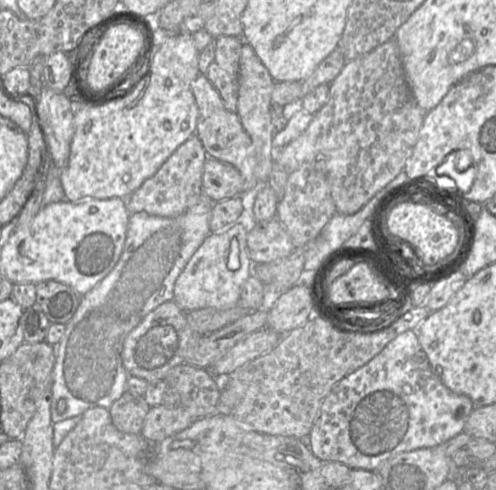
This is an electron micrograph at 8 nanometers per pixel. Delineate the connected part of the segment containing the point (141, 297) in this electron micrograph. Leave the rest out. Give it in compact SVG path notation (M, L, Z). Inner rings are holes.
M201 194L194 205L192 205L184 213L176 217L165 218L150 215L146 212L130 214L124 247L117 264L111 270L111 272L107 276L105 276L94 288L92 288L89 292L81 297L79 306L76 309L75 314L66 323L66 329L62 339L57 345L53 345L56 346L55 365L52 371L52 399L50 406L51 420L53 424L59 423L69 418L81 416L86 410L97 406L109 410L113 402L119 399L127 390L127 380L129 378L129 374L123 365L121 356L123 342L126 336L142 321L142 319L148 313L150 313L152 310L165 303L166 301L173 300L174 285L176 279L184 270L185 266L187 265L193 254L196 252L196 250L203 243L205 238L211 233L209 221L211 217L212 206L214 203L215 202L208 198L206 195Z

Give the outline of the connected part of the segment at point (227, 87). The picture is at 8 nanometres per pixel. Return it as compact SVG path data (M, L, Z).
M221 36L215 40L215 57L206 77L216 88L225 107L237 113L242 37Z

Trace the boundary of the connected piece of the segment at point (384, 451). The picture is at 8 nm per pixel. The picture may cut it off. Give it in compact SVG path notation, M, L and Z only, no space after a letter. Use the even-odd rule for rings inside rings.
M417 329L407 330L390 341L383 350L368 363L343 377L332 387L328 395L322 401L317 418L309 433L311 443L310 450L322 462L338 461L347 465L351 469L375 471L385 460L392 456L419 448L436 447L463 432L465 430L467 418L473 409L472 400L468 396L456 394L451 391L442 383L438 375L433 371L427 355L419 343Z

